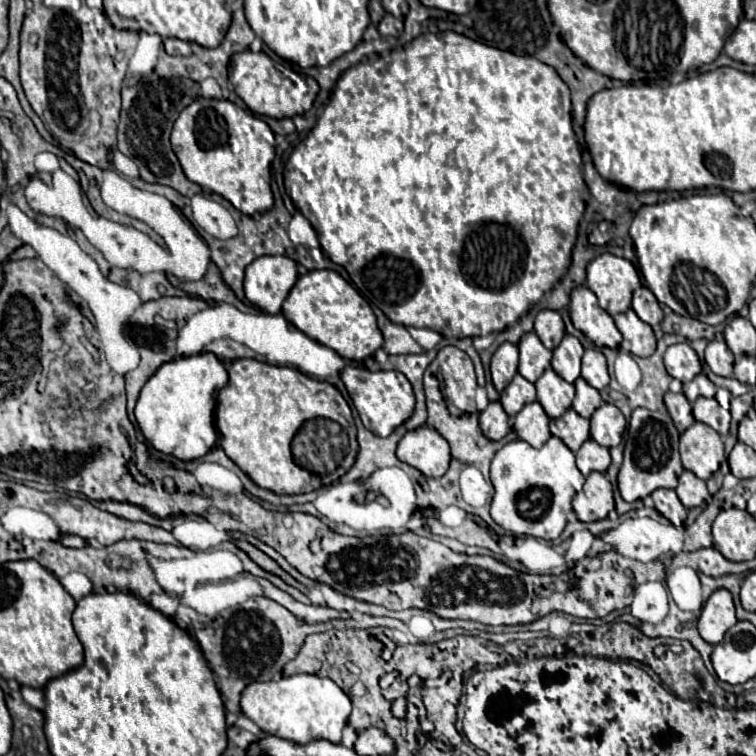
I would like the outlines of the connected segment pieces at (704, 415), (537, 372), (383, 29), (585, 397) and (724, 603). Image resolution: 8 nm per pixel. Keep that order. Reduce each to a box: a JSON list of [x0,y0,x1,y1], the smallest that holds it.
[[692,397,730,435],[518,333,552,383],[378,13,404,37],[572,377,602,417],[698,589,736,645]]

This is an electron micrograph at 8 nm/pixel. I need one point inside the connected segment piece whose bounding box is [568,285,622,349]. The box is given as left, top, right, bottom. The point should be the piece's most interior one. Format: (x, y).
(587, 316)

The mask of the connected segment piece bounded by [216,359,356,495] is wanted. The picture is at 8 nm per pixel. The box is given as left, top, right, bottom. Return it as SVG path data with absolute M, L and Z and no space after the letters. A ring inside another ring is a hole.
M238 359L238 361L234 361L232 363L232 367L230 367L230 381L226 383L226 387L218 393L218 407L216 407L216 427L218 427L218 431L220 431L220 435L222 435L222 449L226 451L226 455L256 483L256 485L260 485L260 487L264 487L264 489L272 489L274 493L284 493L284 495L294 495L294 493L308 493L308 491L314 491L314 489L320 489L320 479L314 479L314 475L310 475L310 471L302 471L302 467L294 467L294 459L292 456L291 450L291 441L296 434L296 432L301 428L301 426L305 423L305 421L309 419L314 419L318 417L326 418L334 420L340 424L342 427L346 427L346 431L350 431L350 443L352 443L352 455L350 455L350 459L354 459L354 451L356 451L356 427L354 427L354 419L352 419L352 411L350 411L350 407L348 407L348 403L346 403L346 399L342 397L342 393L334 387L334 385L330 385L330 383L326 383L326 381L318 381L318 379L312 379L312 377L308 377L308 375L304 375L304 373L300 373L300 371L296 371L296 369L292 369L292 367L280 367L280 365L268 365L268 363L260 363L260 361L256 361L256 359Z

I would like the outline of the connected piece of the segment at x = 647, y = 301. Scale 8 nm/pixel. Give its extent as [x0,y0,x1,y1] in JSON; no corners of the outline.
[632,287,664,337]

